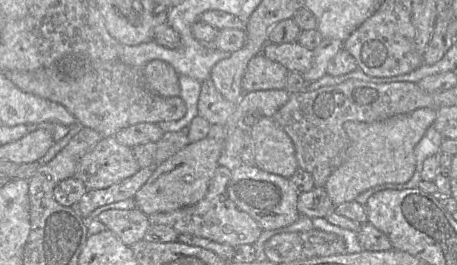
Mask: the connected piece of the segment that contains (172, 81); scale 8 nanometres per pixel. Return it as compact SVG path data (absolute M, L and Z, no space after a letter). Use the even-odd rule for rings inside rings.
M152 60L142 69L142 80L145 87L161 97L179 97L179 75L167 62Z

